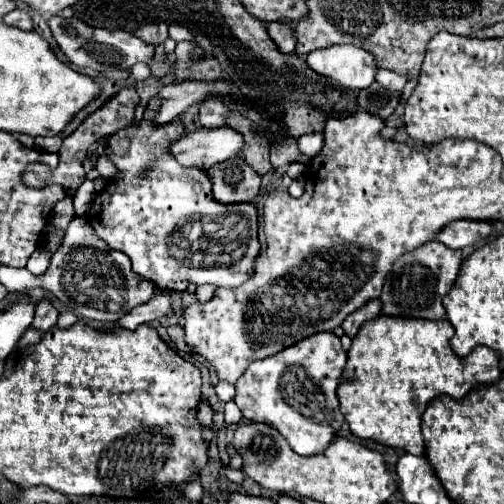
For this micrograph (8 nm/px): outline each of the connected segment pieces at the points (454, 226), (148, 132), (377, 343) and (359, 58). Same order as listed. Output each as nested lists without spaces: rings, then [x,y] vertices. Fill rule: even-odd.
[[[453,221],[445,225],[435,239],[451,249],[463,249],[467,245],[477,245],[479,241],[487,239],[491,233],[489,223],[477,223],[477,221]]]
[[[145,119],[129,127],[127,131],[119,131],[111,135],[105,145],[105,155],[117,165],[119,179],[109,183],[105,191],[99,193],[99,197],[95,199],[91,207],[93,213],[89,217],[89,223],[95,229],[95,233],[111,249],[121,251],[131,259],[131,269],[137,275],[151,281],[157,289],[183,293],[187,289],[187,283],[195,283],[195,285],[209,283],[215,287],[239,287],[241,283],[247,281],[249,275],[253,275],[255,259],[259,257],[259,251],[261,251],[261,245],[257,239],[257,207],[253,203],[235,203],[235,205],[215,203],[207,173],[197,171],[195,167],[185,169],[179,163],[173,163],[169,155],[161,155],[161,157],[157,155],[157,171],[153,171],[153,175],[147,175],[147,177],[141,175],[141,167],[145,167],[145,163],[149,163],[149,159],[153,159],[153,155],[161,151],[161,147],[165,147],[165,143],[171,143],[173,139],[177,139],[177,135],[185,135],[185,127],[179,121],[173,121],[171,125],[165,125],[165,127],[157,127],[157,131],[153,131],[153,127],[145,123]],[[205,215],[213,219],[217,217],[217,225],[219,225],[217,235],[209,237],[203,233],[197,237],[195,235],[189,237],[185,231],[195,227],[197,217],[205,217]],[[215,267],[219,267],[219,273],[207,271]]]
[[[385,315],[365,323],[347,353],[345,377],[353,377],[353,385],[341,385],[337,391],[341,413],[345,415],[349,429],[359,439],[371,439],[389,447],[403,449],[411,455],[423,455],[425,443],[421,435],[421,415],[427,405],[441,395],[461,401],[473,389],[495,383],[501,377],[499,357],[489,347],[475,347],[467,357],[457,357],[449,345],[455,329],[447,319],[421,321],[421,319],[385,319]]]
[[[337,45],[321,51],[311,51],[307,55],[307,65],[319,75],[357,91],[371,87],[379,69],[373,53],[355,45]]]

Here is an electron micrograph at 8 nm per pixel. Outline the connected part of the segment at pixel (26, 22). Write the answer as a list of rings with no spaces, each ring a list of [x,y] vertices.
[[[15,9],[15,11],[7,13],[7,15],[3,17],[3,23],[11,25],[11,27],[19,27],[19,29],[23,29],[23,31],[31,31],[31,29],[33,29],[33,21],[31,21],[29,13],[25,13],[25,11],[21,11],[21,9]]]

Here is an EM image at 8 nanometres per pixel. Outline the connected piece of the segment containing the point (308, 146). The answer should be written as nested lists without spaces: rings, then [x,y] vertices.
[[[317,132],[310,135],[303,135],[297,139],[298,147],[303,149],[305,155],[315,157],[324,145],[323,133]]]

